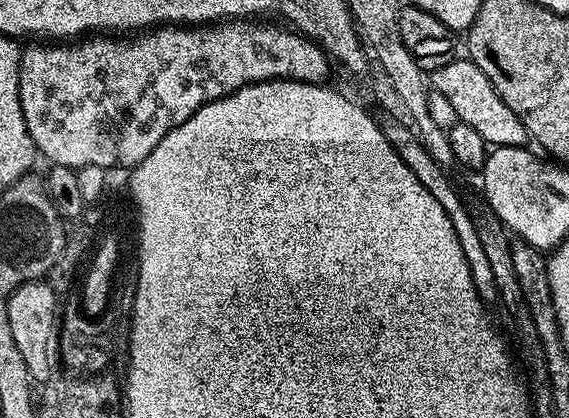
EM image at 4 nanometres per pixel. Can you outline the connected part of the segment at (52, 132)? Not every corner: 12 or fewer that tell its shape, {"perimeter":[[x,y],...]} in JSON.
{"perimeter":[[279,22],[21,52],[52,165],[130,170],[201,106],[329,57]]}

